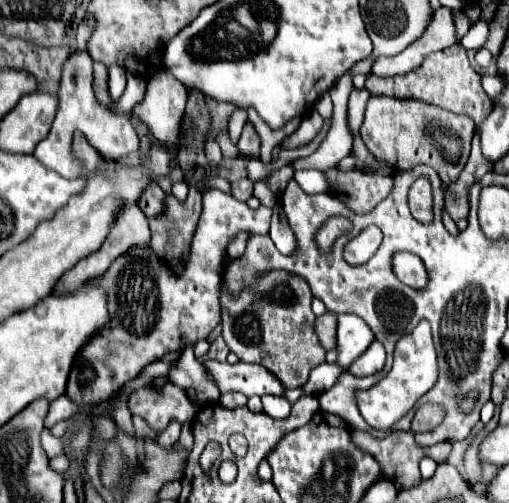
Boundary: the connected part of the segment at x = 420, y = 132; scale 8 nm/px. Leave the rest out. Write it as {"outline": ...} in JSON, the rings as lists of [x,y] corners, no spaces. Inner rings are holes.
{"outline":[[[383,95],[369,99],[361,137],[377,161],[389,163],[393,169],[411,169],[419,163],[431,165],[439,173],[443,185],[449,187],[457,183],[469,157],[473,121],[419,99],[395,99]]]}

